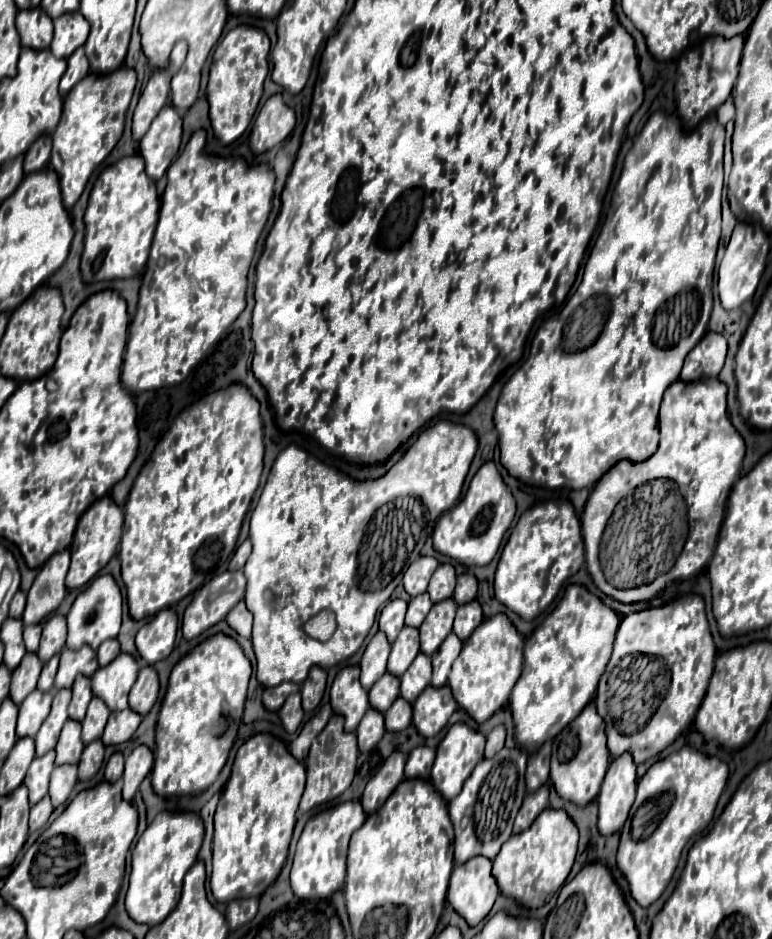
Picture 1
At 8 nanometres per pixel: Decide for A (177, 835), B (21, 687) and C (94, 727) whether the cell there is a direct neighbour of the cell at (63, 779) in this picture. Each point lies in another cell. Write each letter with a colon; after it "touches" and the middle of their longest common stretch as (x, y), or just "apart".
A: apart
B: apart
C: apart

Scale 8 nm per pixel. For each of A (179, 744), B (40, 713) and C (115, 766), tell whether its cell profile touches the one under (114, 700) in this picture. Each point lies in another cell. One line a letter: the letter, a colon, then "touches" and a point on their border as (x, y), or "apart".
A: apart
B: apart
C: apart

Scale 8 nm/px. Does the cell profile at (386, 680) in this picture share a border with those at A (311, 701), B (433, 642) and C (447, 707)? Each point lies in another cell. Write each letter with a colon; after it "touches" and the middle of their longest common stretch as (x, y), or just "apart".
A: apart
B: apart
C: apart

